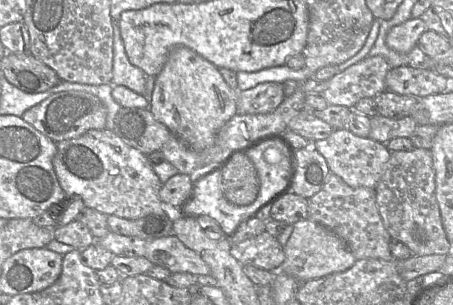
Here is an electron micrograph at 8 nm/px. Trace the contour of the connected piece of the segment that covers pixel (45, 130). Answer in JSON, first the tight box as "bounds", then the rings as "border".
{"bounds":[22,91,107,143],"border":[[[83,91],[53,93],[39,104],[26,110],[22,119],[55,143],[75,139],[91,129],[105,129],[107,109],[101,100]]]}

